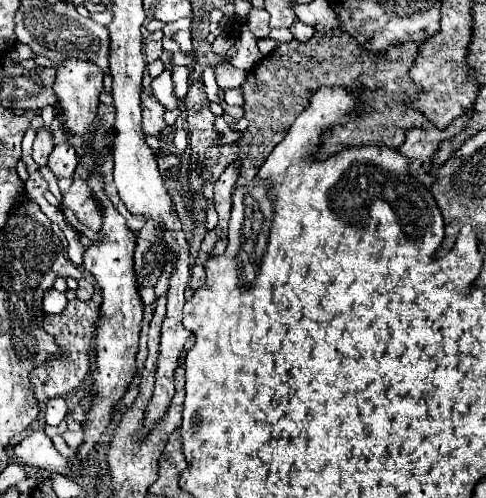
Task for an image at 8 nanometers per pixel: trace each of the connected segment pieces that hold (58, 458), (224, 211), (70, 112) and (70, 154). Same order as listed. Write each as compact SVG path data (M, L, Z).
M34 431L30 433L16 449L14 449L16 457L22 459L26 465L36 467L36 469L46 469L48 473L62 473L68 475L72 479L76 479L72 475L72 467L68 465L68 461L54 449L50 437L46 437L44 431Z
M234 161L222 175L220 179L214 183L214 209L218 211L218 225L216 225L216 235L218 241L214 245L214 249L210 251L210 257L222 255L226 249L226 231L228 231L228 219L230 219L230 209L232 209L232 189L234 183L238 179L238 167L240 161Z
M68 57L60 63L56 63L54 67L56 67L54 91L58 95L60 107L64 109L66 125L70 125L70 129L74 129L74 133L86 133L86 129L90 129L90 121L94 121L94 117L96 117L96 107L100 103L98 95L102 93L104 73L92 61L82 61L82 59L74 59L74 57Z
M68 141L54 145L54 151L48 157L48 167L56 177L72 177L76 165L78 165L78 157Z

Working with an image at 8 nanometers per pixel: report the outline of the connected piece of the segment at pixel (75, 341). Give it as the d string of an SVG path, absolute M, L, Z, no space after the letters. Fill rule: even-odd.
M80 299L68 301L66 309L58 315L42 313L44 331L54 335L56 345L60 347L60 355L48 357L42 365L30 371L30 389L38 403L44 403L46 399L52 399L52 397L62 397L84 381L86 373L90 371L90 349L92 349L90 345L94 345L94 329L98 319L96 315L98 315L98 305L92 301L80 301Z

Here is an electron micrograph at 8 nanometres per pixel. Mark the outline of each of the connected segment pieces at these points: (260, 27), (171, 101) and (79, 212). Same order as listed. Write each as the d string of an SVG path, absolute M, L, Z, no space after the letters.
M251 9L247 15L247 25L257 39L267 38L271 29L270 16L264 9Z
M162 73L154 79L154 99L160 101L166 109L176 109L178 101L174 97L174 85L172 85L172 73Z
M74 175L74 183L68 191L62 193L62 197L62 213L72 229L94 243L102 241L102 211L98 199L88 189L88 185L84 185L82 179Z

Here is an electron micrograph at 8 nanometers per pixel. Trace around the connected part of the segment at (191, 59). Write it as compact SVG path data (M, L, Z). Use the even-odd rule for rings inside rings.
M177 51L172 56L172 66L185 66L189 70L193 69L196 65L197 57L195 53L186 54L183 51Z

